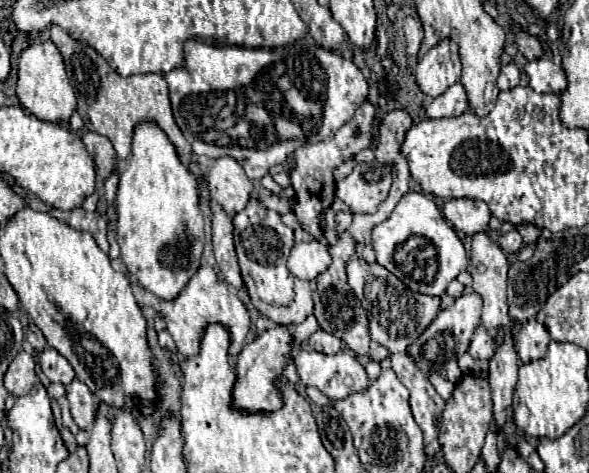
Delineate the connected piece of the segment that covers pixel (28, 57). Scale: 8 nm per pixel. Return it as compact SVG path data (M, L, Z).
M53 41L33 43L19 57L19 79L17 79L17 97L21 105L31 111L35 117L53 123L65 123L75 111L75 91L65 73L63 57Z

